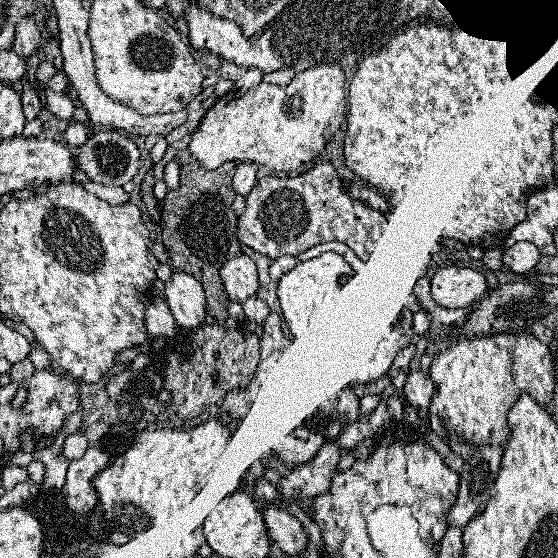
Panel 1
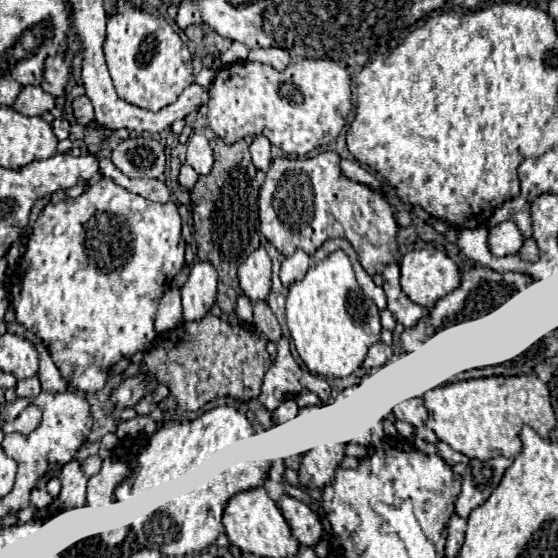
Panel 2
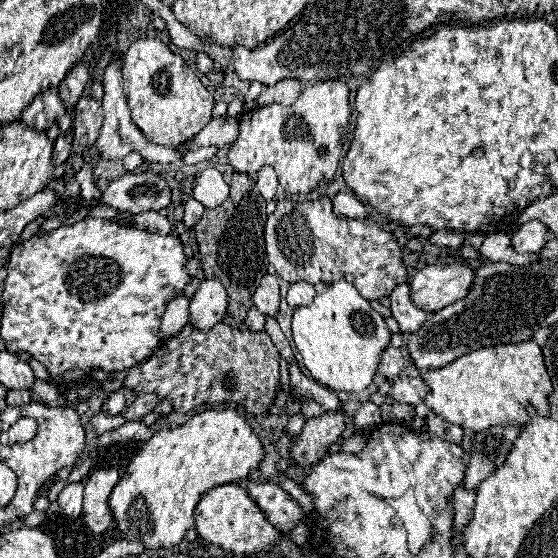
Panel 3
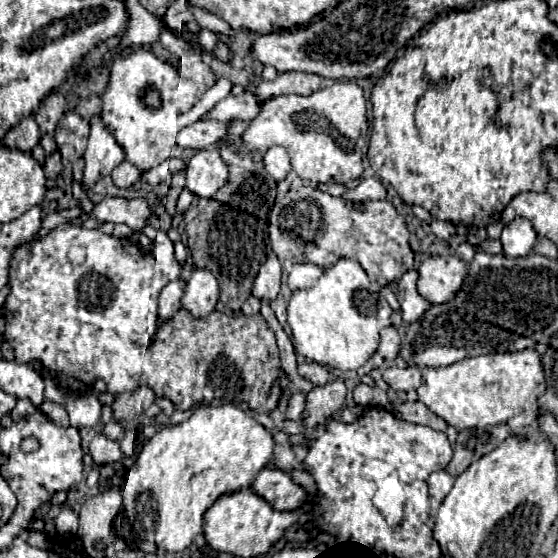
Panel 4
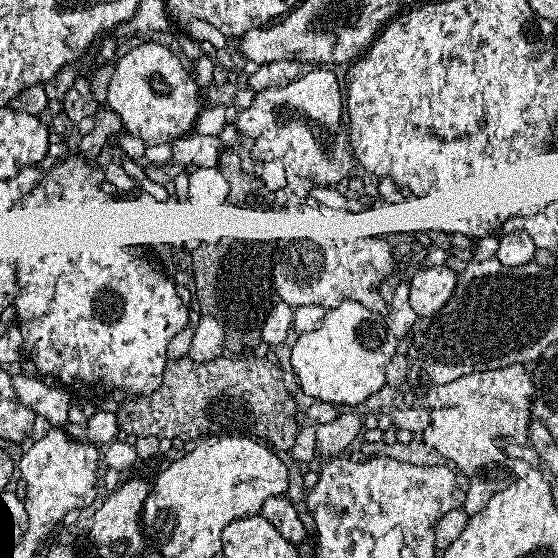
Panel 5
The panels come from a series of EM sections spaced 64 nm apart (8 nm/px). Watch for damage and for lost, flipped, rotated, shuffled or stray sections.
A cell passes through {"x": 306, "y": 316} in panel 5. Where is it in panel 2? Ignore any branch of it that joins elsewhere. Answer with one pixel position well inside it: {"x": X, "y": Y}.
{"x": 295, "y": 268}

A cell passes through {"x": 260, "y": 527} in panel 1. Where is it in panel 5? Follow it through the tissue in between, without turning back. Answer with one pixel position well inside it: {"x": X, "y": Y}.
{"x": 252, "y": 545}

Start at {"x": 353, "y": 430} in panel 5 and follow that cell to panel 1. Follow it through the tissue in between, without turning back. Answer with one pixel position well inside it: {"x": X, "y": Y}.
{"x": 313, "y": 478}

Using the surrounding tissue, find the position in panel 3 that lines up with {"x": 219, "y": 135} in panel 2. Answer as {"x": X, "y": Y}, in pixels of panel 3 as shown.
{"x": 231, "y": 172}

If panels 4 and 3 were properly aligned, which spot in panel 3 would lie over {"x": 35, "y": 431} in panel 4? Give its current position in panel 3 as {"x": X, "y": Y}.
{"x": 32, "y": 417}

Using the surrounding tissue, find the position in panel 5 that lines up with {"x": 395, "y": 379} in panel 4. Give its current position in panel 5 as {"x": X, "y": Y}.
{"x": 403, "y": 419}

